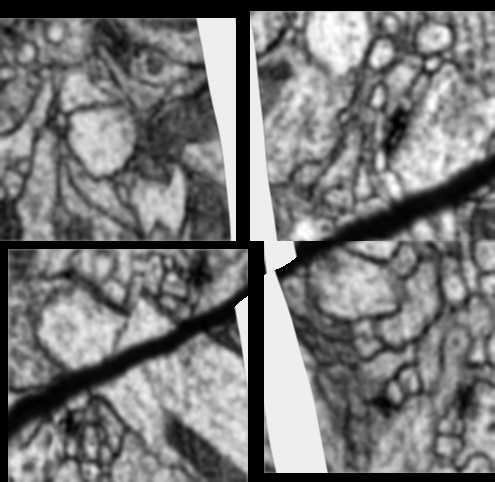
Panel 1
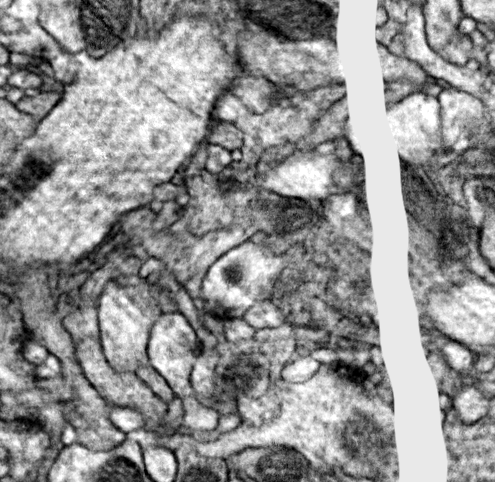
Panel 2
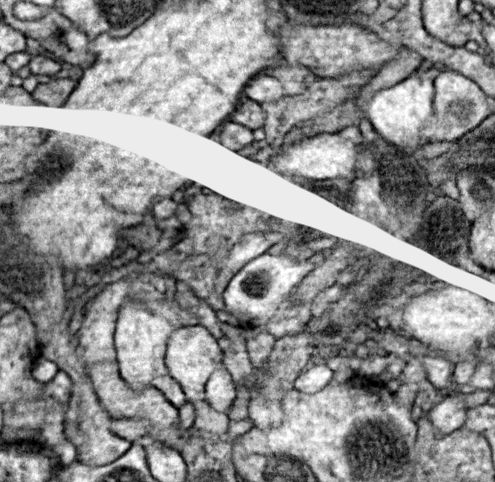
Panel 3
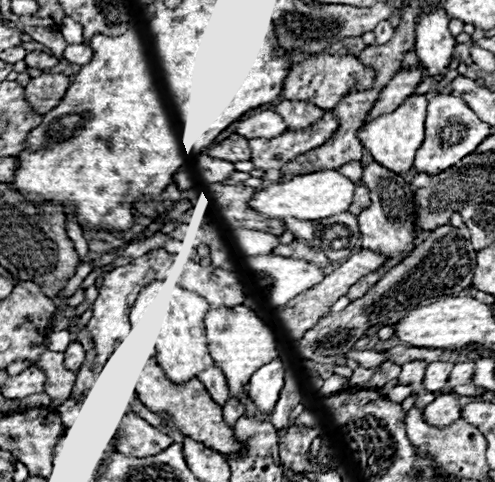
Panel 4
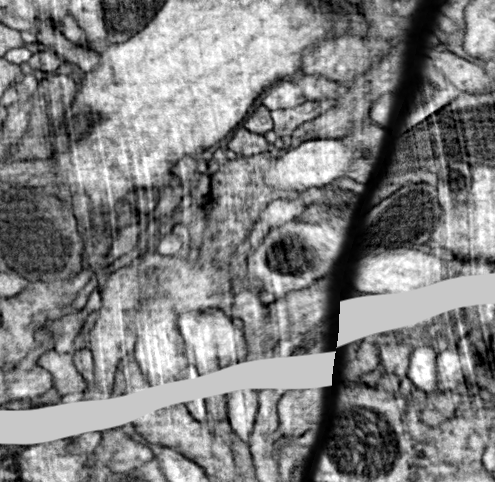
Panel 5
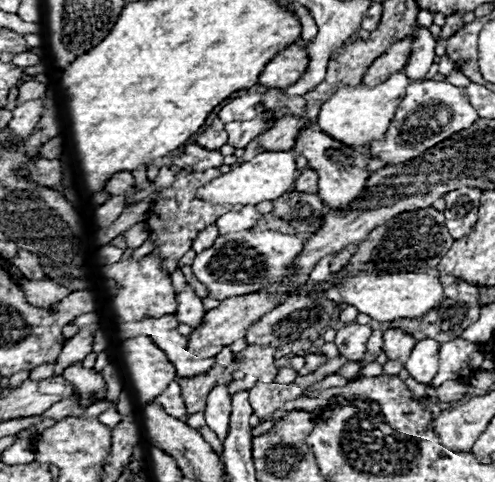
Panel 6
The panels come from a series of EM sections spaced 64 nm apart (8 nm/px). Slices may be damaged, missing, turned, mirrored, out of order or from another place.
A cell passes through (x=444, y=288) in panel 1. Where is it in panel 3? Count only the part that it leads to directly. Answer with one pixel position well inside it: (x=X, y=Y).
(x=133, y=430)

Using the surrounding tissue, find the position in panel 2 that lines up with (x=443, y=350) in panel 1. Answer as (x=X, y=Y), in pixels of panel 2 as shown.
(x=75, y=402)

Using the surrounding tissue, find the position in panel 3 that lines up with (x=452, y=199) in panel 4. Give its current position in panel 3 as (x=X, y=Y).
(x=453, y=172)

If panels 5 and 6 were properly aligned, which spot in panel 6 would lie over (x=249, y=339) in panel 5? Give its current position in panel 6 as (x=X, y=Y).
(x=195, y=344)

